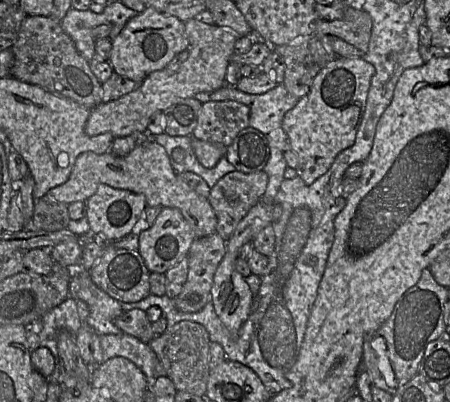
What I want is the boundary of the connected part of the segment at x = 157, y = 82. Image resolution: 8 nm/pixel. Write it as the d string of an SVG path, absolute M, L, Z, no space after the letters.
M189 19L184 22L188 39L188 58L175 72L166 69L150 73L132 92L107 103L101 103L91 109L85 124L85 133L95 136L109 132L115 138L125 137L134 132L145 132L153 114L164 111L179 100L194 98L201 92L213 92L226 85L226 69L232 54L234 44L240 35L219 27Z

